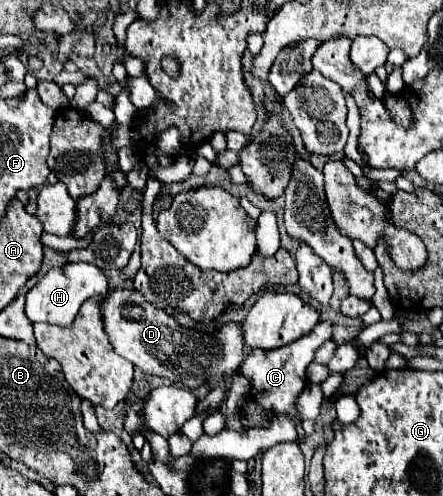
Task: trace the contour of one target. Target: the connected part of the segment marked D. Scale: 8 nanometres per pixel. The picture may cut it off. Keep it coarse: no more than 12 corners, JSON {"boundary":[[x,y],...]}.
{"boundary":[[135,288],[101,296],[105,334],[147,374],[195,390],[233,376],[243,332],[185,330]]}

